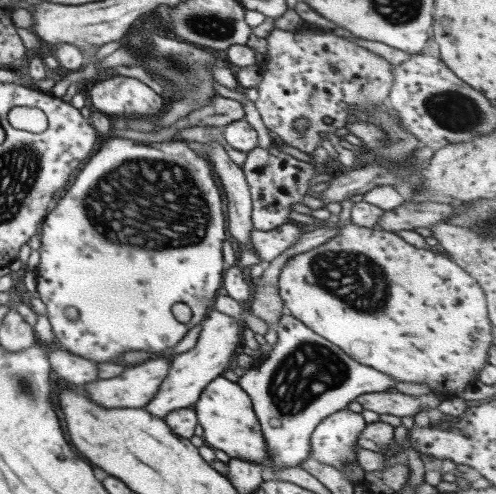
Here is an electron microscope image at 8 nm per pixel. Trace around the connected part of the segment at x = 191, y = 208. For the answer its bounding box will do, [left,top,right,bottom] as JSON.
[34,138,226,362]

